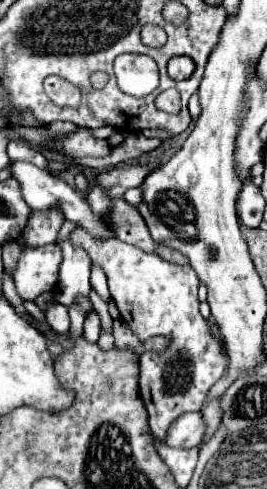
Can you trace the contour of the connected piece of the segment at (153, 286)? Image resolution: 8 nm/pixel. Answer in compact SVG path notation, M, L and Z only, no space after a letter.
M79 226L71 232L71 242L89 254L91 266L101 266L101 270L105 270L111 298L115 298L121 318L141 342L157 334L173 338L173 344L165 354L143 352L139 358L141 400L149 412L151 432L163 440L169 424L179 414L197 412L201 408L209 388L223 376L227 366L221 344L211 336L199 312L199 280L187 264L171 264L155 254L145 254L135 246L123 244L117 238L95 242L91 234L87 234L87 230L79 230Z

